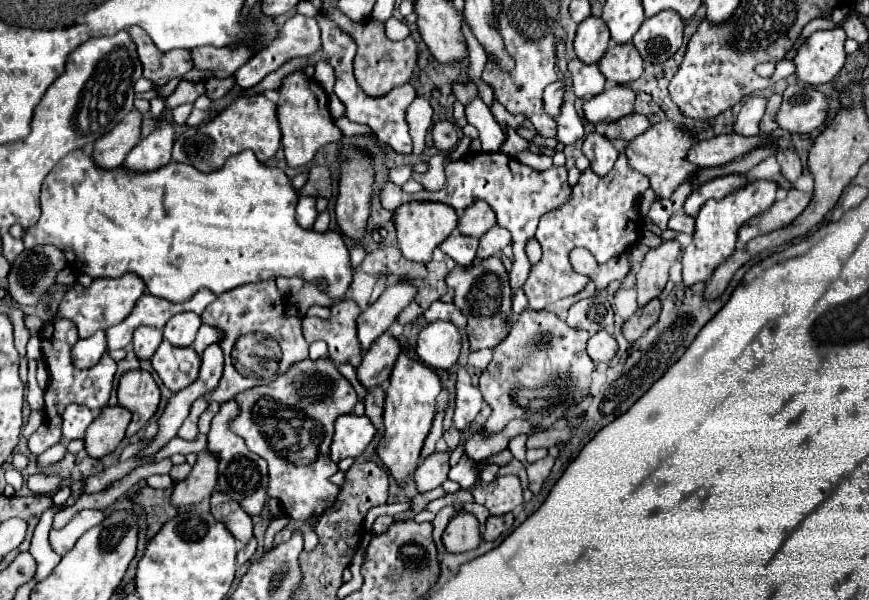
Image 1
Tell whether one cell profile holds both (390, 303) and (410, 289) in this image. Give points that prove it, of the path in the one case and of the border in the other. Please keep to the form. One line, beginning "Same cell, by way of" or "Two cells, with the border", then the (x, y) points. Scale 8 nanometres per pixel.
Same cell, by way of (399, 293)

